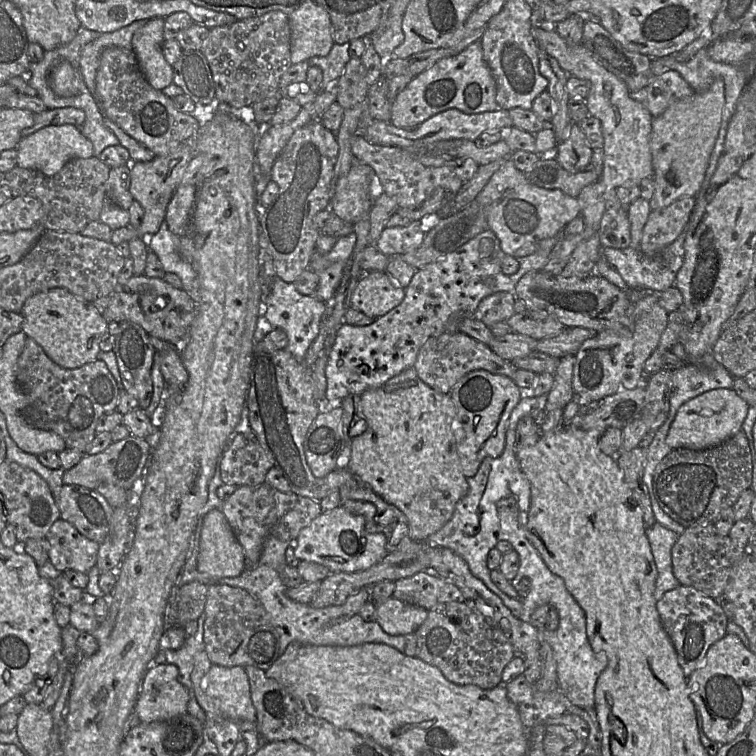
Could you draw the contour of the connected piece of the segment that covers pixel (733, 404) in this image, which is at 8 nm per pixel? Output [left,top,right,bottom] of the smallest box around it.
[665,388,748,451]

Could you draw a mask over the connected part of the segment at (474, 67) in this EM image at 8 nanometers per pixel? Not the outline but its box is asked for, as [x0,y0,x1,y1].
[390,41,500,128]

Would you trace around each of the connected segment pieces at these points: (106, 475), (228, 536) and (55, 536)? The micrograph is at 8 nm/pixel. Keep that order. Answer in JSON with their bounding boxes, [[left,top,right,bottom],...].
[[62,436,151,491],[197,509,245,579],[46,518,99,574]]

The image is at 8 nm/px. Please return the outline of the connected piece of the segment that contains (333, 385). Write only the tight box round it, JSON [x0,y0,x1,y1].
[323,228,561,408]

